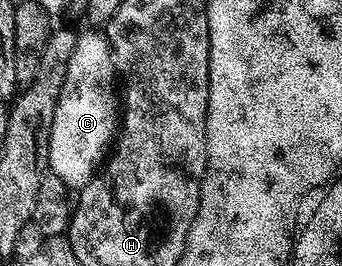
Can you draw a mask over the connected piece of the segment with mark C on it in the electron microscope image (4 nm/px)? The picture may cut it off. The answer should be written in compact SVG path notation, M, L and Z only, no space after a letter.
M99 30L80 31L76 48L70 56L70 65L66 65L66 81L62 81L62 93L54 109L54 125L50 125L50 145L48 146L48 166L51 174L62 177L70 189L79 189L92 180L98 168L103 164L118 134L118 91L112 88L114 64L112 50L107 38Z

